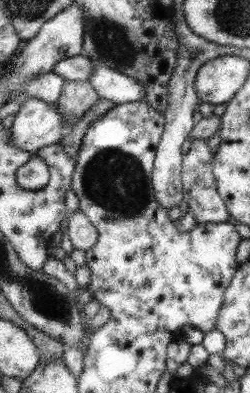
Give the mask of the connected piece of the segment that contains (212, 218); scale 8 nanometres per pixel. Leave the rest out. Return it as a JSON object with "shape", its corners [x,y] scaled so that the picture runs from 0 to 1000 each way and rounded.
{"shape":[[[828,354],[772,356],[748,392],[732,397],[720,463],[728,471],[728,504],[752,524],[752,537],[796,570],[848,565],[900,565],[916,552],[904,519],[868,489],[868,466],[852,448],[856,392],[828,366]]]}

